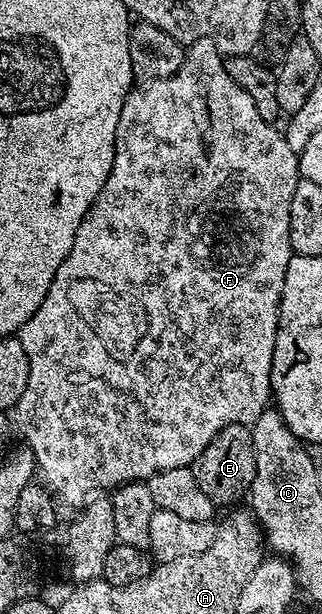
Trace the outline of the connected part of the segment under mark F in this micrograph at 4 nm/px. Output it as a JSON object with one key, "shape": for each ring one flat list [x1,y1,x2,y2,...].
{"shape":[[206,37,193,42,185,50,181,67,171,77,139,84,137,87,131,88,130,94,124,99,124,107,120,111,120,123,116,123,112,171,108,175,100,195,96,195,96,199,84,215,84,219,76,231,76,239,72,239,72,251,68,251,64,263,60,263,60,267,52,279,52,287,48,287,48,295,44,295,44,303,40,303,40,307,34,312,32,319,28,319,28,323,24,323,20,330,20,340,24,351,28,355,30,371,28,373,28,387,24,387,24,395,20,395,16,406,18,429,22,432,23,439,26,440,23,442,34,452,34,464,41,480,45,482,51,494,63,506,66,504,81,507,91,500,92,495,99,491,114,491,119,486,130,482,147,482,151,475,160,471,172,471,176,467,193,466,204,451,204,447,208,447,208,443,212,443,214,436,220,431,224,431,224,427,229,425,253,426,254,421,260,419,260,415,271,404,270,372,272,371,272,351,274,350,276,331,278,330,278,308,284,291,284,275,288,275,288,263,292,256,290,208,292,207,292,194,295,193,300,180,298,154,292,151,292,147,288,147,283,130,274,128,278,127,275,127,271,122,260,119,260,111,256,111,256,103,252,103,252,99,248,99,246,92,228,75,223,54,219,53,217,47]]}

